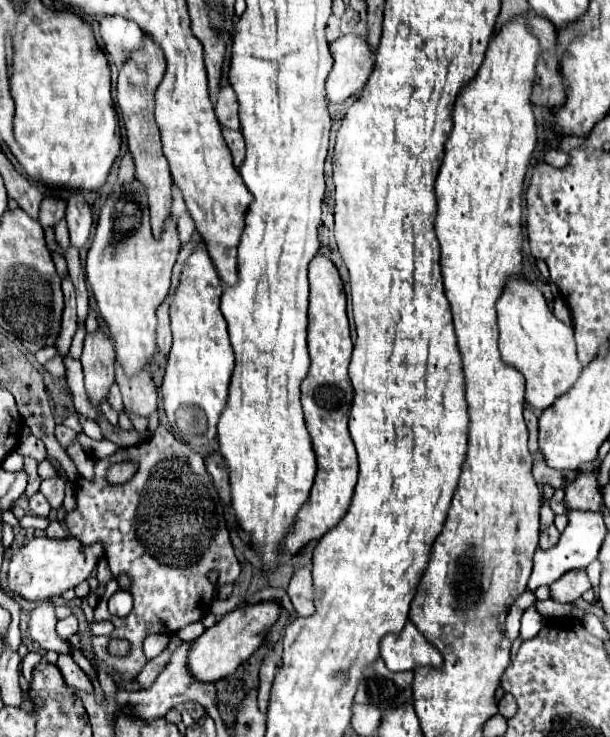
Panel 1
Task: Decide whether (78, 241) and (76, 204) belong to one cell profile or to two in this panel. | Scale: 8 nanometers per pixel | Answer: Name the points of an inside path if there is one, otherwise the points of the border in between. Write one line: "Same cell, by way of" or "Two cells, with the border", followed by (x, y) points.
Same cell, by way of (84, 212)

